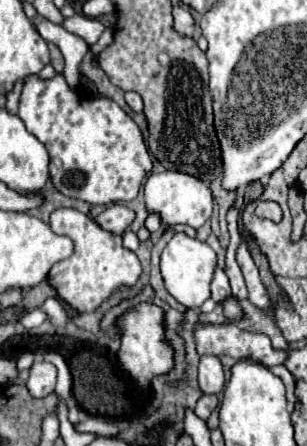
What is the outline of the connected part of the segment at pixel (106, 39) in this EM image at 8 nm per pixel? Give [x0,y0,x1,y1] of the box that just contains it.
[90,28,114,56]

